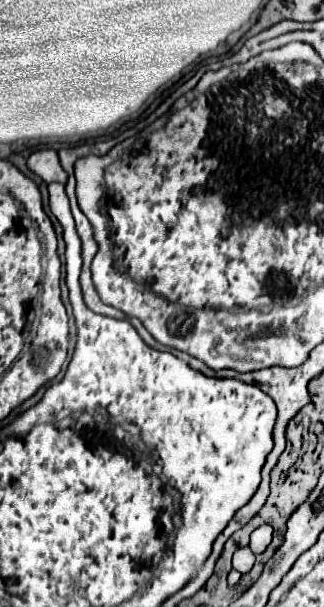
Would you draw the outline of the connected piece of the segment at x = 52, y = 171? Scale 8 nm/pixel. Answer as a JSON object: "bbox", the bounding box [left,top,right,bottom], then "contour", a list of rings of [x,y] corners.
{"bbox":[27,149,67,183],"contour":[[[43,149],[43,151],[35,151],[29,159],[27,159],[29,169],[39,175],[45,183],[65,183],[67,181],[67,173],[63,171],[63,167],[59,165],[59,157],[55,149]]]}

